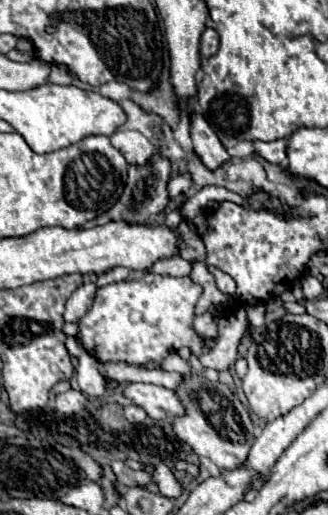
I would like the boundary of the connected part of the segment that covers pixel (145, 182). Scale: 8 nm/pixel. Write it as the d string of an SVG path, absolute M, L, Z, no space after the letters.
M157 157L151 165L145 165L145 167L129 165L129 179L127 179L127 185L125 185L125 191L123 191L121 199L105 215L101 215L101 217L97 217L93 221L87 221L85 227L103 225L109 219L111 221L127 221L127 223L147 223L151 219L151 215L161 213L165 209L165 205L169 203L169 197L167 197L169 173L171 173L169 161L163 159L163 157Z

